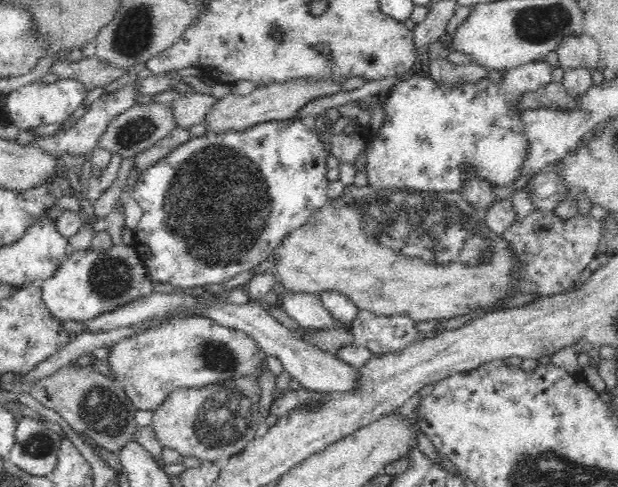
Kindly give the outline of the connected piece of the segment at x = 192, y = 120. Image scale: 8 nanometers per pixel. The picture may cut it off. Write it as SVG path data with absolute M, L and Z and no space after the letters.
M197 92L179 94L179 97L171 103L171 108L177 116L177 124L186 128L191 125L199 125L201 121L205 121L205 117L217 105L219 99L219 97L213 97L212 94Z

